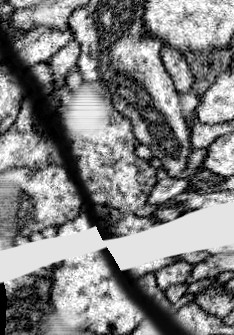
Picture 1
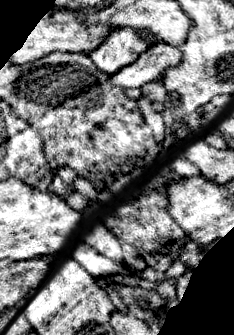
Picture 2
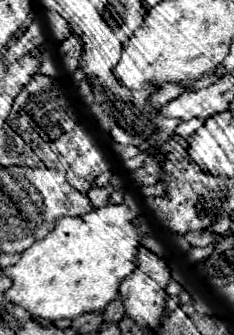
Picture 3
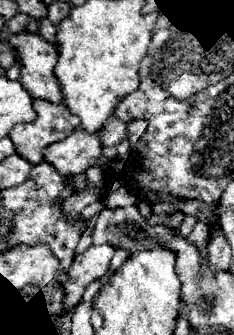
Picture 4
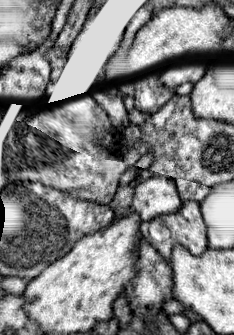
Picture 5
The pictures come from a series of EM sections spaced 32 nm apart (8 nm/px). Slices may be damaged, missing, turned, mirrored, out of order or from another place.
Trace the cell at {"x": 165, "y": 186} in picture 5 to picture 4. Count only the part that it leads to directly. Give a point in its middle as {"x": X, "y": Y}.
{"x": 79, "y": 150}

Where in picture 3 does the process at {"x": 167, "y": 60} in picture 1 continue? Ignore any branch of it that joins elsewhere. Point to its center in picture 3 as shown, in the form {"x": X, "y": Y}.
{"x": 171, "y": 91}

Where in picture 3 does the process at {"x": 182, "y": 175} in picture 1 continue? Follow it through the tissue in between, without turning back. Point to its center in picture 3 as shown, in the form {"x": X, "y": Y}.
{"x": 104, "y": 16}

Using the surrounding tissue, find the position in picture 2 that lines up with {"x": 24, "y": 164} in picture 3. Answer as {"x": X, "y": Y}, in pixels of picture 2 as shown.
{"x": 13, "y": 107}

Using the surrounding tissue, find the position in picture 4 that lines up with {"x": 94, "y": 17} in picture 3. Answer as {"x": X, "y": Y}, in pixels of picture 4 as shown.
{"x": 219, "y": 288}

